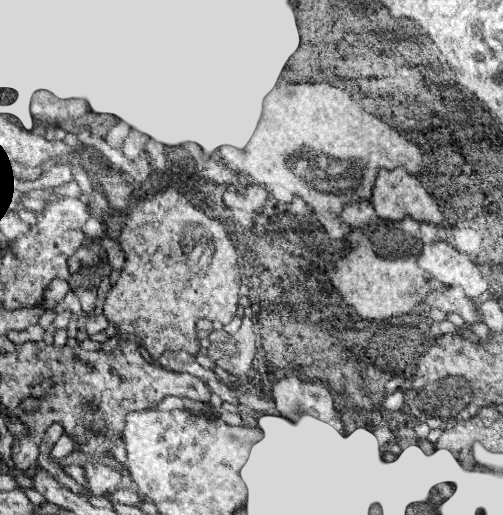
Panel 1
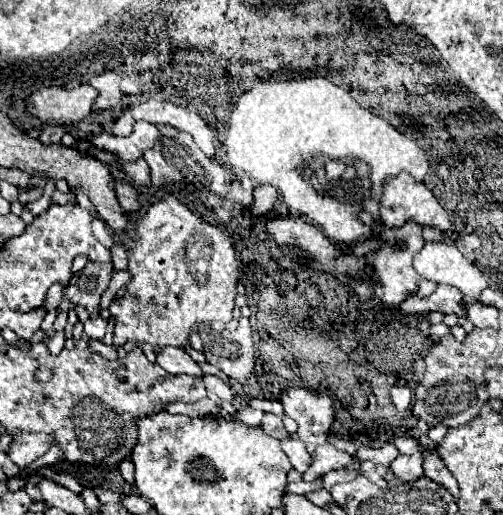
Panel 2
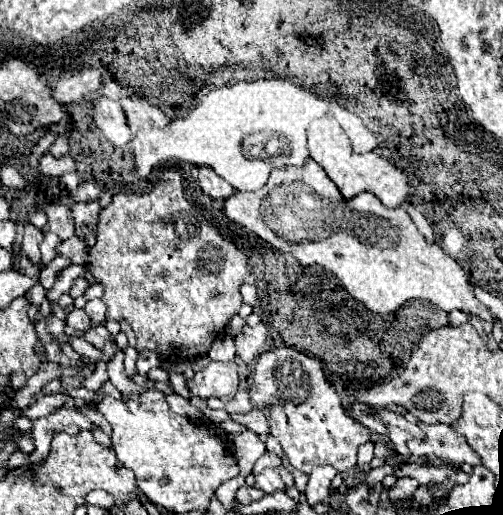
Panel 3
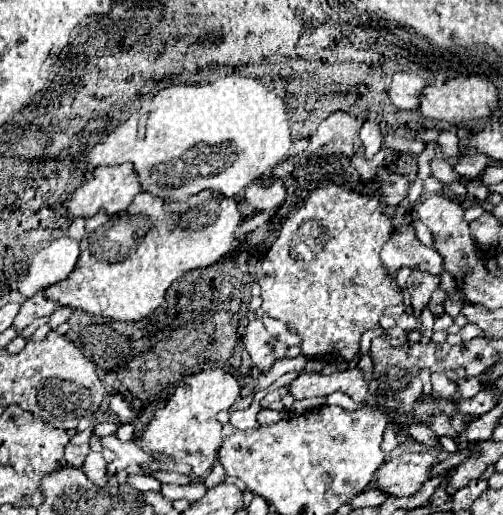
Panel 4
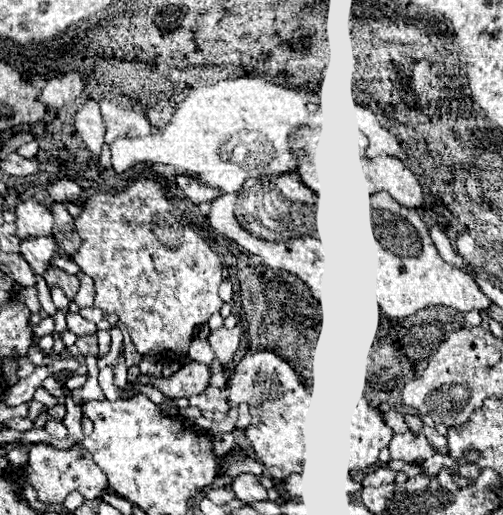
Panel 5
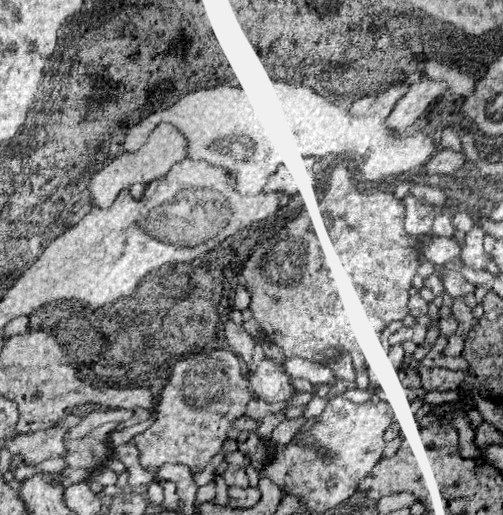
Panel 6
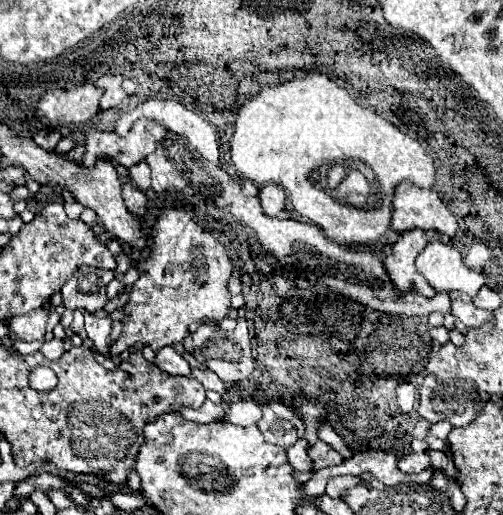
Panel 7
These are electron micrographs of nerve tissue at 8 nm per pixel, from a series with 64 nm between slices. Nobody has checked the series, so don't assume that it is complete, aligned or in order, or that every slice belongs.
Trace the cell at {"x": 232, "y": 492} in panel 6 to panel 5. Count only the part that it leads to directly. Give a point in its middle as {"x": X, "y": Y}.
{"x": 220, "y": 497}

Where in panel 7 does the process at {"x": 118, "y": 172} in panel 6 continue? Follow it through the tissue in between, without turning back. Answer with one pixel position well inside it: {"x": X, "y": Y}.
{"x": 413, "y": 209}

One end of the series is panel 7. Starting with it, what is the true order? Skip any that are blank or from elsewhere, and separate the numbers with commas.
7, 2, 1, 4, 5, 3, 6

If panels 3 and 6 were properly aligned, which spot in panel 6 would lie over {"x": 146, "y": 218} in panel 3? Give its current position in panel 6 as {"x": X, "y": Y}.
{"x": 359, "y": 217}

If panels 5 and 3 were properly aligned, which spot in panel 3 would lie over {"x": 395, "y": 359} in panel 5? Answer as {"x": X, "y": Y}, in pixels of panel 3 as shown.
{"x": 372, "y": 359}

